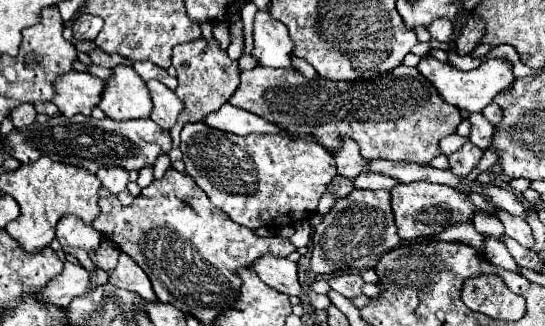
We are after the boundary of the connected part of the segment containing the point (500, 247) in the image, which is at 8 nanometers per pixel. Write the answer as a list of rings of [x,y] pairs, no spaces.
[[[485,238],[485,256],[491,264],[497,264],[505,270],[513,270],[513,272],[519,272],[521,268],[517,266],[517,262],[513,260],[513,256],[509,252],[505,252],[505,244],[499,242],[499,240],[493,240],[493,238]]]

